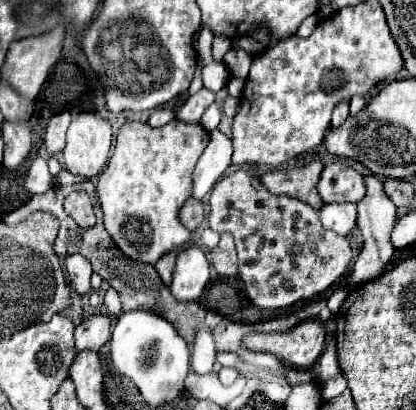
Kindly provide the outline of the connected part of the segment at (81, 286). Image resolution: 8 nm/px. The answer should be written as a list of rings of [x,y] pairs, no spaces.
[[[80,254],[68,256],[66,258],[66,272],[68,272],[70,284],[72,284],[76,294],[86,294],[90,290],[92,266],[90,266],[90,262],[86,258],[82,258]]]

